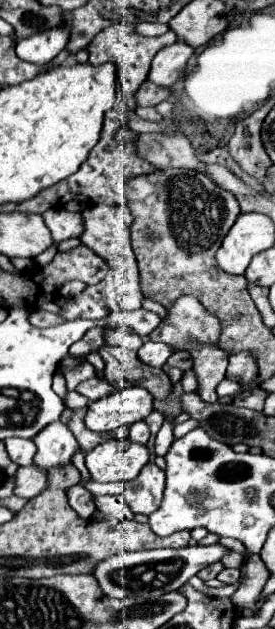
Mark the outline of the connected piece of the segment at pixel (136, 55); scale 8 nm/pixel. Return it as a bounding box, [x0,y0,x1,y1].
[89,23,177,109]

